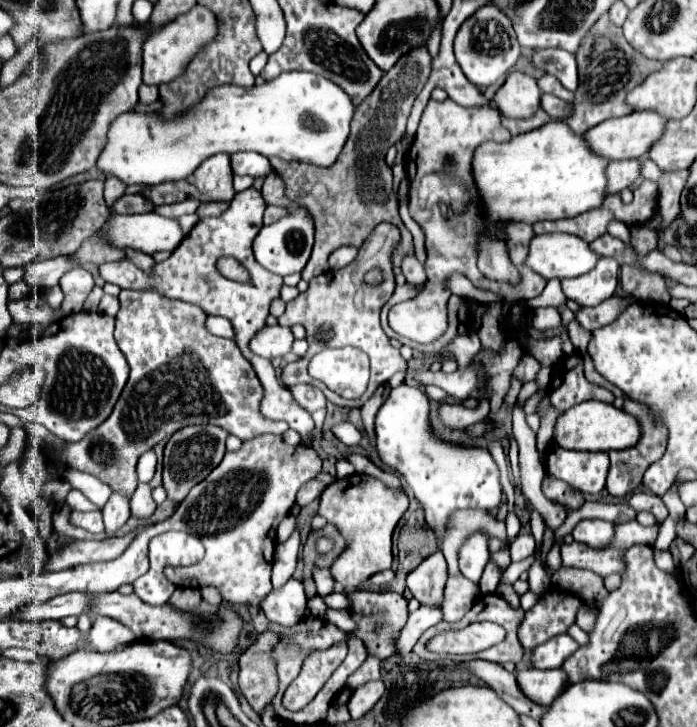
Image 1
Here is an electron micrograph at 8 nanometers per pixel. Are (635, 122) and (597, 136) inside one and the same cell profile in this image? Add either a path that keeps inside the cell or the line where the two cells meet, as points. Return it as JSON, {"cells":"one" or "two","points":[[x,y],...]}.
{"cells":"one","points":[[616,130]]}

